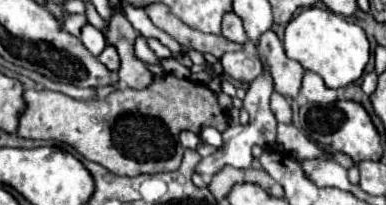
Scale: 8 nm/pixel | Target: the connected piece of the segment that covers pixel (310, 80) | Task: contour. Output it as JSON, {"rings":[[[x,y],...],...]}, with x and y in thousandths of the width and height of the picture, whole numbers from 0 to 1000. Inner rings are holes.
{"rings":[[[790,341],[785,410],[780,410],[780,468],[790,468],[801,498],[821,498],[821,507],[868,498],[868,478],[878,478],[873,439],[847,429],[837,380],[806,341]]]}

